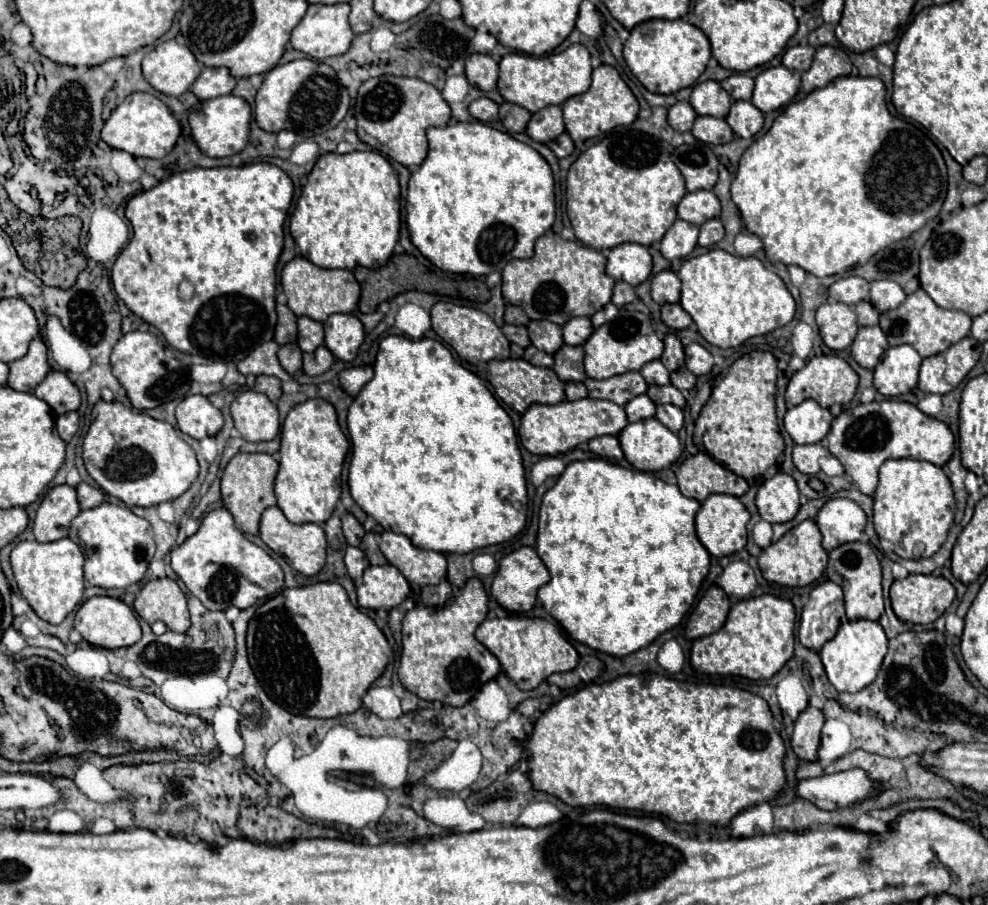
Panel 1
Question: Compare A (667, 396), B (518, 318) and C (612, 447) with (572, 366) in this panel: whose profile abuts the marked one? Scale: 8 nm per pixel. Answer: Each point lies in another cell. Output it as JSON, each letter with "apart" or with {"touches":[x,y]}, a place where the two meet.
{"A":"apart","B":"apart","C":"apart"}

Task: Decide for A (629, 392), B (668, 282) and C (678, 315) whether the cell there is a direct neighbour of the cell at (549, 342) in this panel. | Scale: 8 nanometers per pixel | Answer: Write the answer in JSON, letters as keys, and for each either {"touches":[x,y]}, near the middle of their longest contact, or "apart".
{"A":"apart","B":"apart","C":"apart"}

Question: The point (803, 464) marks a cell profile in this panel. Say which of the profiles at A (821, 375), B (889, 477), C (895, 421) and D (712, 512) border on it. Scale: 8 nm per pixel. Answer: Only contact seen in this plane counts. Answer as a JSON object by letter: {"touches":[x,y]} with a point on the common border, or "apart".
{"A":"apart","B":"apart","C":{"touches":[827,448]},"D":"apart"}

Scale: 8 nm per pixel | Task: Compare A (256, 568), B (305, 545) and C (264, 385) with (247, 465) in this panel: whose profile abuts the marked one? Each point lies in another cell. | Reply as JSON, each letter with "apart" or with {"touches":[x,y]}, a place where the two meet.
{"A":{"touches":[234,521]},"B":{"touches":[261,515]},"C":"apart"}

